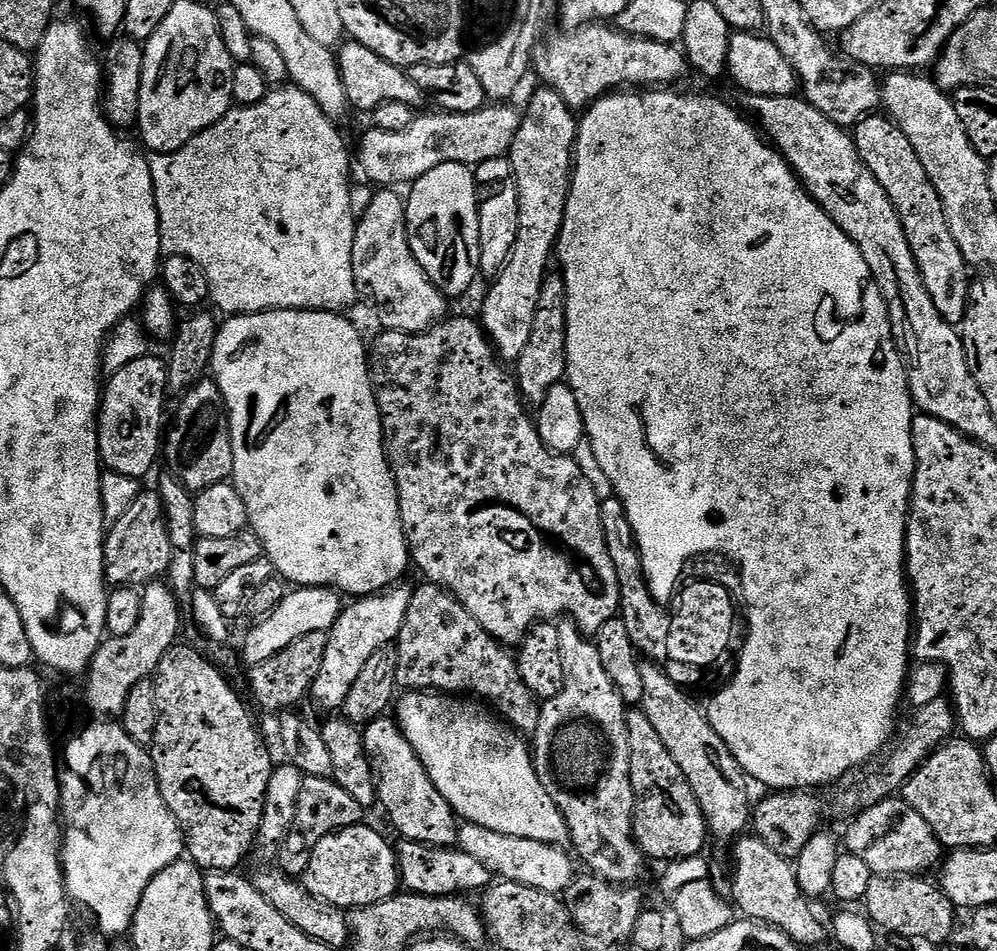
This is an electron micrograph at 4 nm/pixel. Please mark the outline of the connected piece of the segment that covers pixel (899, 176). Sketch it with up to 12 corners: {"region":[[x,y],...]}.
{"region":[[884,114],[856,148],[894,202],[926,290],[965,323],[973,281],[938,190]]}

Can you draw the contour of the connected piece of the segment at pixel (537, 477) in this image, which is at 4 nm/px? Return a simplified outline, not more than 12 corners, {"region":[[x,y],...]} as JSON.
{"region":[[483,323],[370,371],[411,563],[519,645],[620,611],[600,495]]}

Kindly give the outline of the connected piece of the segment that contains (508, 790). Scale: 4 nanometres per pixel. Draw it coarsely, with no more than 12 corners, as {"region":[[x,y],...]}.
{"region":[[409,691],[406,742],[461,821],[561,846],[523,735]]}

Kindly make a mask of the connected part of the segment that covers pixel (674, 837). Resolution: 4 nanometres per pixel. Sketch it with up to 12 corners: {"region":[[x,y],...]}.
{"region":[[643,710],[628,712],[636,843],[701,855],[708,820]]}

